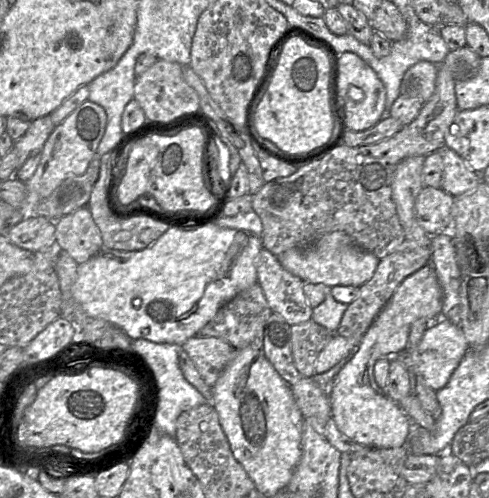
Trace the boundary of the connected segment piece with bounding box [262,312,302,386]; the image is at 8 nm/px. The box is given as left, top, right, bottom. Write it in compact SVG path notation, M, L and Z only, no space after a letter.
M273 312L265 324L262 351L290 386L302 378L293 361L291 326L278 313Z

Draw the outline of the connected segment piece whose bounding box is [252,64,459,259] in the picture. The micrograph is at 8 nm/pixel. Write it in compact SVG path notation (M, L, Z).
M442 64L436 66L437 77L432 97L423 105L417 117L398 133L370 145L349 147L342 144L323 158L297 168L292 175L265 183L256 194L252 195L253 211L260 217L263 226L261 237L263 248L278 256L292 248L308 248L323 235L342 231L358 247L382 259L402 243L405 234L392 200L395 169L408 157L425 157L444 146L448 128L459 110L456 103L454 77Z

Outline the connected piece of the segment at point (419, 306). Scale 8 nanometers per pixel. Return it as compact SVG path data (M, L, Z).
M430 263L409 275L398 286L328 387L331 417L344 435L369 448L398 448L405 445L410 418L376 384L374 365L379 358L400 354L407 347L411 324L419 318L431 321L443 318L441 309L441 288Z

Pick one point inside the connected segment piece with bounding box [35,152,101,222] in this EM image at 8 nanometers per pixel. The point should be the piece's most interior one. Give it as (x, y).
(73, 193)

